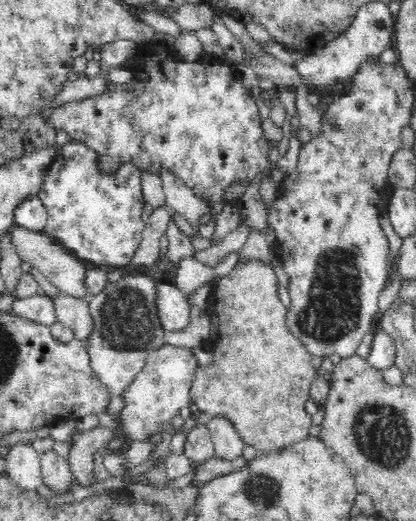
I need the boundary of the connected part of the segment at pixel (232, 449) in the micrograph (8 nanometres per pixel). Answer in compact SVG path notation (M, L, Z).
M211 418L206 423L214 444L214 456L233 460L243 455L244 442L226 418Z

